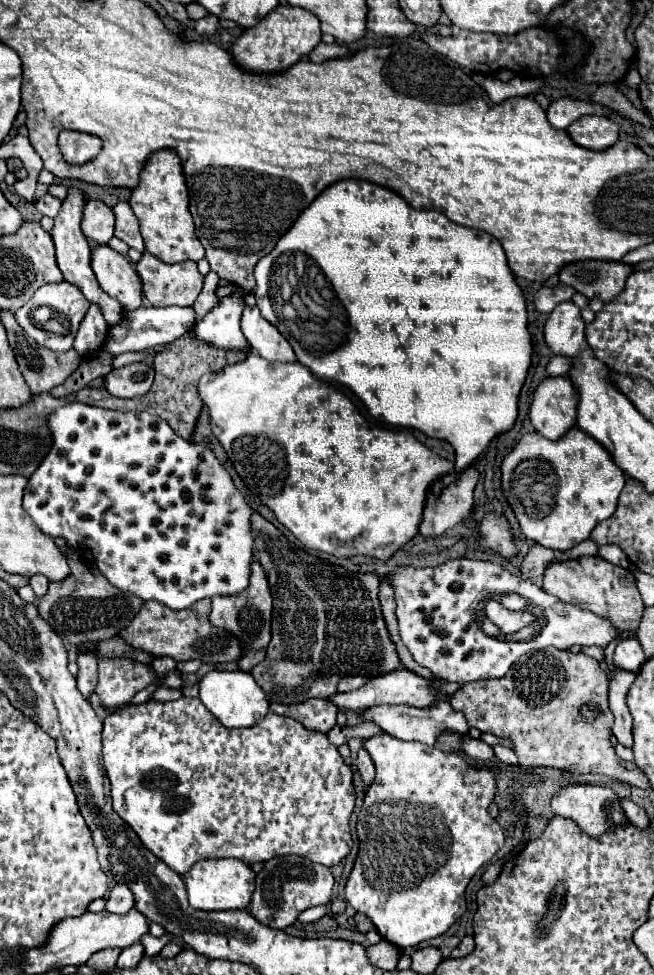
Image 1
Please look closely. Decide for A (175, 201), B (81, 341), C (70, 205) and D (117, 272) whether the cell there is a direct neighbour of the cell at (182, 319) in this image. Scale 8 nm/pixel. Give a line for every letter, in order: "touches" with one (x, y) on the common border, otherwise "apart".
A: apart
B: touches (106, 338)
C: touches (118, 322)
D: touches (133, 309)

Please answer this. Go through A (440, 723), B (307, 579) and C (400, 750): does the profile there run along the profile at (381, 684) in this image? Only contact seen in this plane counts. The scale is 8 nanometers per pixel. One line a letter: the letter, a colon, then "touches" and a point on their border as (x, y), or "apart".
A: touches (400, 704)
B: touches (384, 675)
C: apart

